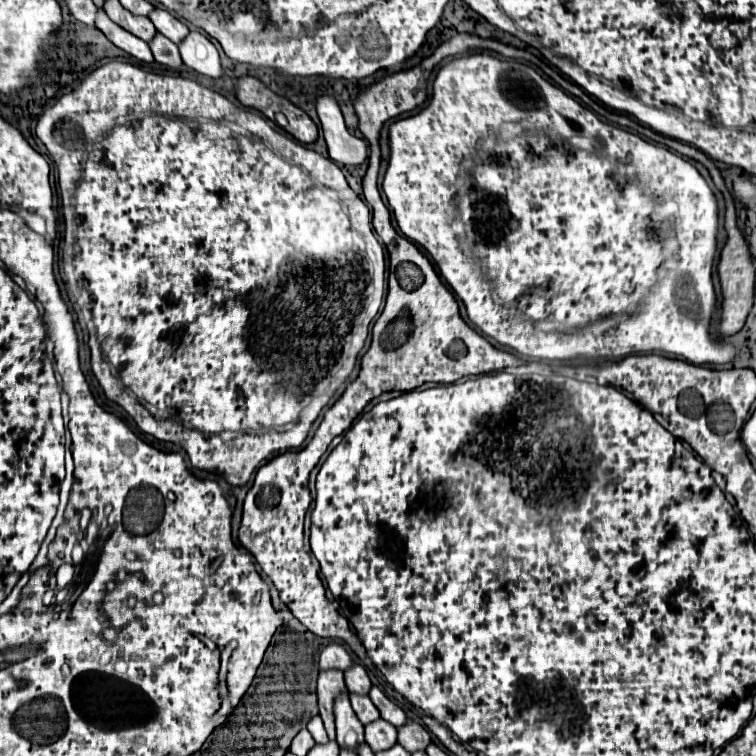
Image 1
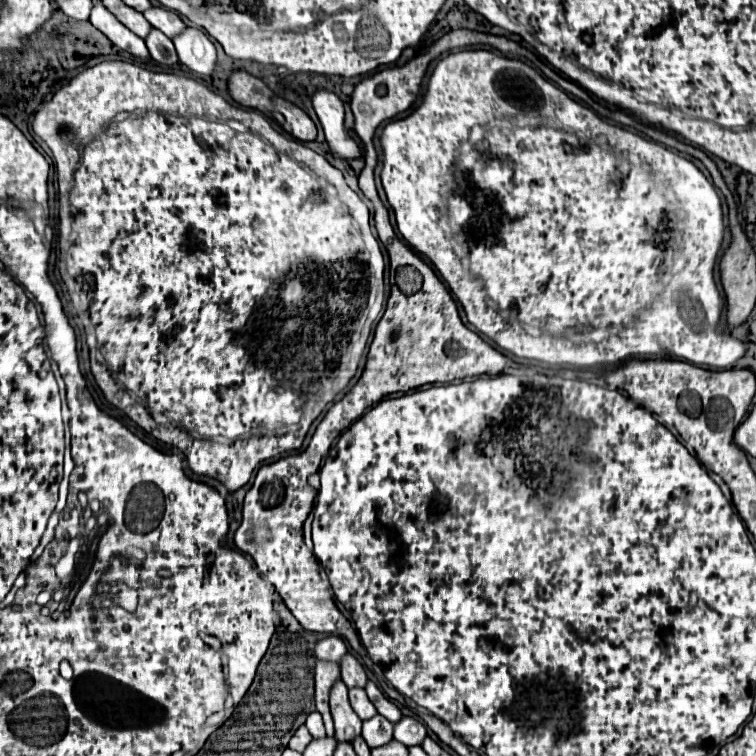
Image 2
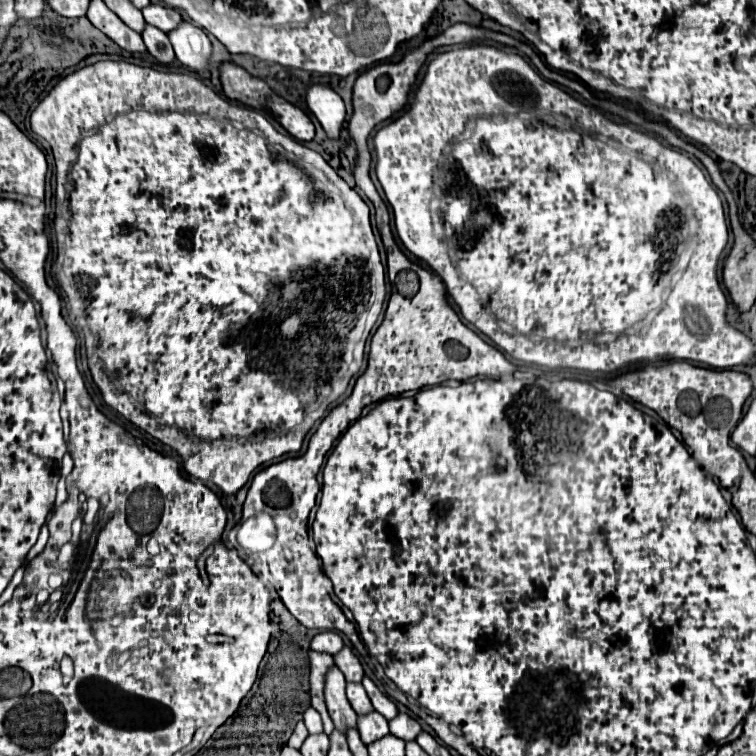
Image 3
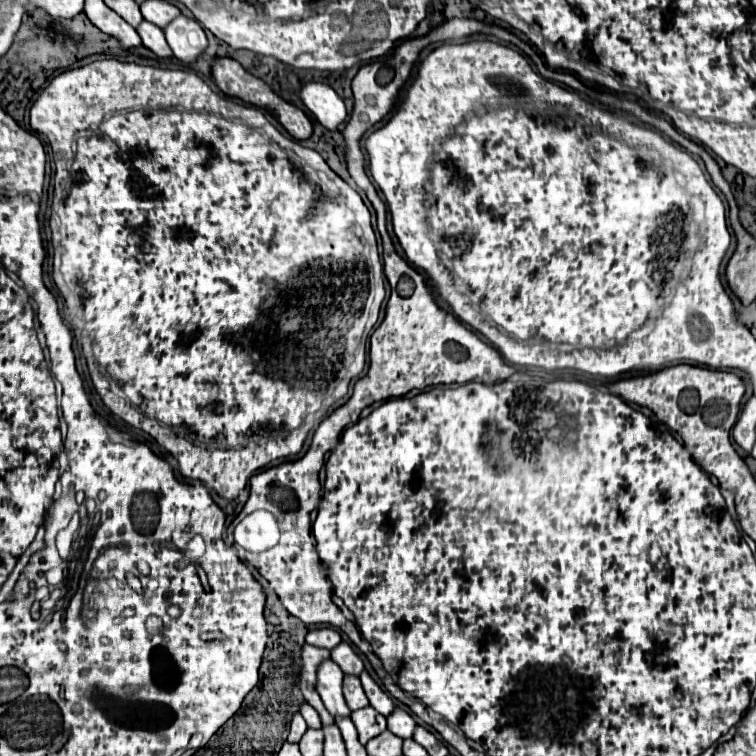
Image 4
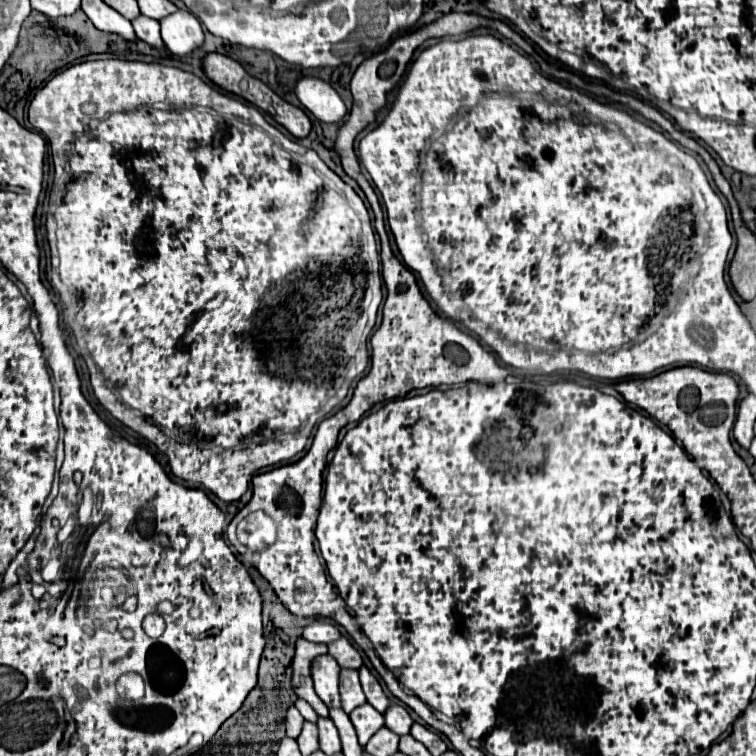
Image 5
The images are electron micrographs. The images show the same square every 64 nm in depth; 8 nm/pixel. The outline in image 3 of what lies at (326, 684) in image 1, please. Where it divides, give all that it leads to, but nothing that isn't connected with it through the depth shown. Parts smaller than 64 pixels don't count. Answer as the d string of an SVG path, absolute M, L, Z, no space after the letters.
M310 650L310 696L312 696L312 708L316 708L322 714L326 734L334 730L334 722L328 716L326 702L324 702L324 682L326 682L328 668L332 668L332 666L334 666L334 658L330 654L320 654L320 652Z

